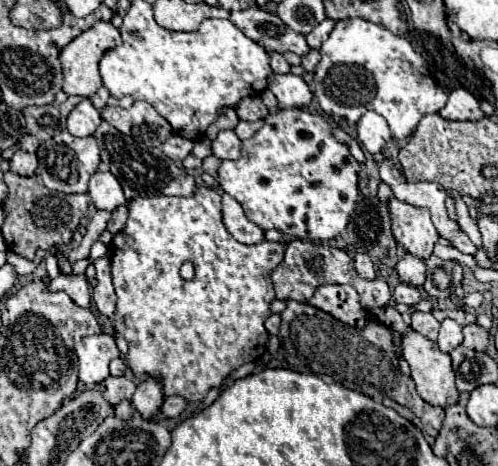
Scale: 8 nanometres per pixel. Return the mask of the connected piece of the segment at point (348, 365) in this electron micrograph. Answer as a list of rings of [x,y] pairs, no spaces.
[[[288,299],[286,309],[280,313],[282,315],[282,325],[278,339],[284,349],[286,361],[296,369],[296,371],[310,371],[314,375],[324,375],[332,377],[336,383],[344,385],[346,389],[370,395],[374,401],[382,401],[384,397],[394,399],[396,403],[408,407],[422,423],[422,431],[436,437],[442,419],[444,419],[444,409],[434,407],[426,403],[414,389],[412,377],[404,377],[398,367],[398,357],[392,347],[392,331],[374,321],[368,319],[366,329],[350,327],[334,319],[332,315],[324,313],[322,309],[312,307],[310,303],[298,303]]]

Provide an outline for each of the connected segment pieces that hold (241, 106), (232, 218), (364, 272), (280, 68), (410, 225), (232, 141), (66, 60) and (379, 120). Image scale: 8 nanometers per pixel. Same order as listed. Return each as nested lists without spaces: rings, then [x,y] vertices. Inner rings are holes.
[[[250,95],[238,103],[236,113],[242,121],[258,121],[268,115],[268,109],[264,107],[264,103],[260,101],[258,95]]]
[[[222,193],[222,221],[226,231],[240,243],[254,245],[264,239],[262,229],[258,229],[252,221],[246,219],[238,201],[234,201],[228,193]]]
[[[356,253],[354,257],[354,263],[356,263],[356,271],[358,275],[362,275],[364,279],[374,279],[376,273],[374,273],[374,265],[370,261],[370,257],[366,253]]]
[[[272,53],[270,55],[270,65],[272,65],[272,71],[274,73],[288,73],[290,71],[290,65],[286,63],[286,59],[278,53]]]
[[[392,197],[388,201],[390,207],[390,227],[396,243],[410,255],[418,259],[428,259],[432,255],[432,247],[438,241],[438,231],[430,219],[430,211],[422,207],[414,207]]]
[[[220,131],[218,137],[212,141],[212,153],[218,159],[238,159],[240,157],[242,141],[234,131]]]
[[[98,21],[94,27],[88,31],[80,33],[74,41],[70,41],[62,51],[60,51],[60,63],[64,67],[64,91],[68,95],[82,95],[82,97],[92,97],[100,87],[102,87],[102,77],[98,73],[98,63],[102,55],[108,49],[114,49],[122,43],[120,31],[110,23],[110,21]]]
[[[366,111],[366,115],[358,121],[358,141],[368,153],[380,153],[390,141],[390,129],[386,119],[374,111]]]

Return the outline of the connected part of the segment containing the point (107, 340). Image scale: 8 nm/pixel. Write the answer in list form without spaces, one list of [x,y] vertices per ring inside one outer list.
[[[108,333],[100,335],[90,335],[84,337],[76,345],[76,355],[78,355],[78,373],[80,381],[88,387],[94,387],[96,383],[104,381],[108,373],[108,363],[120,355],[116,341]]]

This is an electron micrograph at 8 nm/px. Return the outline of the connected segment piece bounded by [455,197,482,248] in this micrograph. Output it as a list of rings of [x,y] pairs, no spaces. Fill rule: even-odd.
[[[461,197],[455,201],[455,208],[459,226],[469,236],[474,245],[476,245],[477,248],[480,248],[482,245],[480,231],[476,221],[470,217],[468,213],[468,206],[465,204]]]

